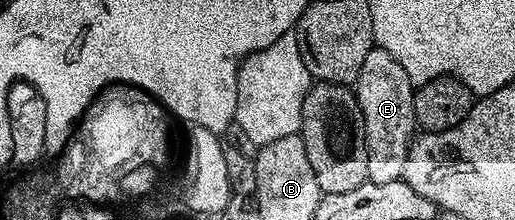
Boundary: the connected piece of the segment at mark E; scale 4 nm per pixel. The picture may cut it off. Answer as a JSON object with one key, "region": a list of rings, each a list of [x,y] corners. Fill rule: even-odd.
{"region":[[[375,45],[368,53],[368,57],[364,57],[364,65],[360,65],[360,73],[356,77],[354,84],[352,84],[352,90],[355,97],[358,98],[360,113],[364,117],[369,182],[383,183],[384,181],[396,181],[402,178],[404,161],[408,157],[408,149],[410,148],[410,140],[416,134],[414,121],[415,84],[410,82],[408,73],[404,73],[400,61],[396,61],[396,57],[392,57],[392,53],[388,53],[382,47]]]}

